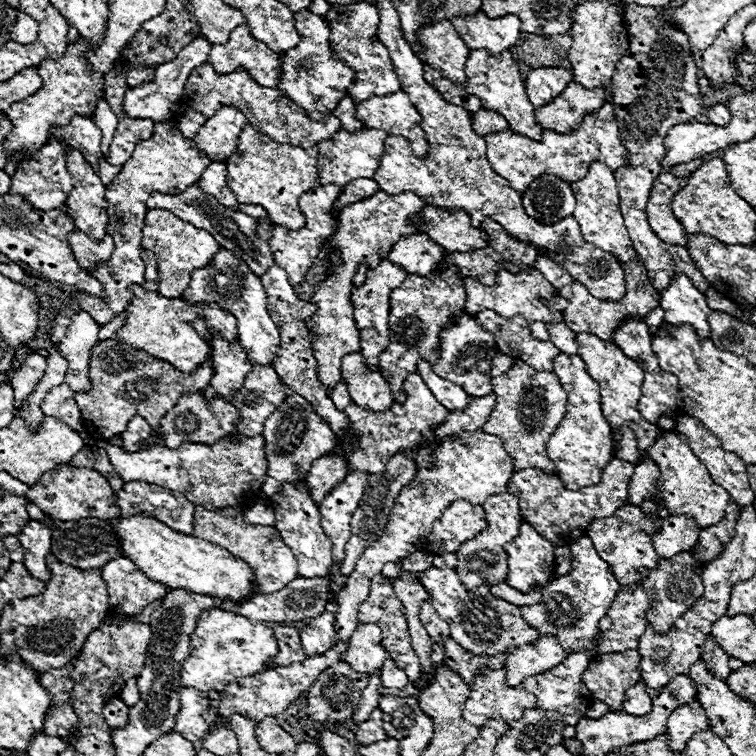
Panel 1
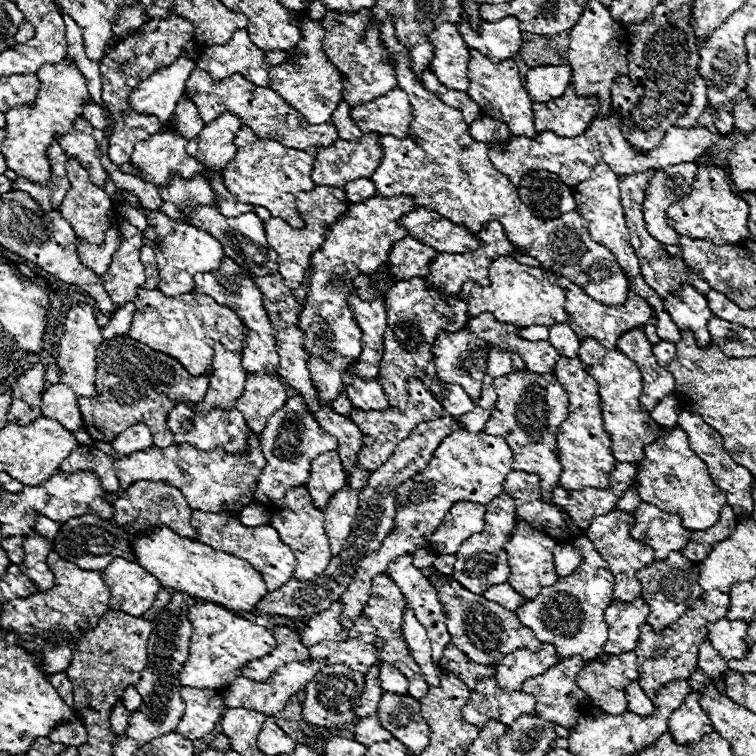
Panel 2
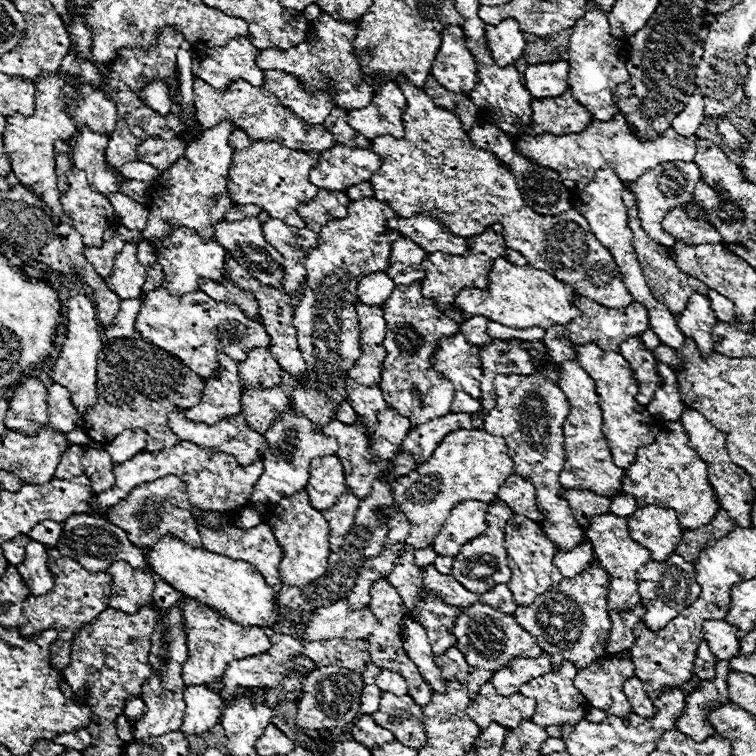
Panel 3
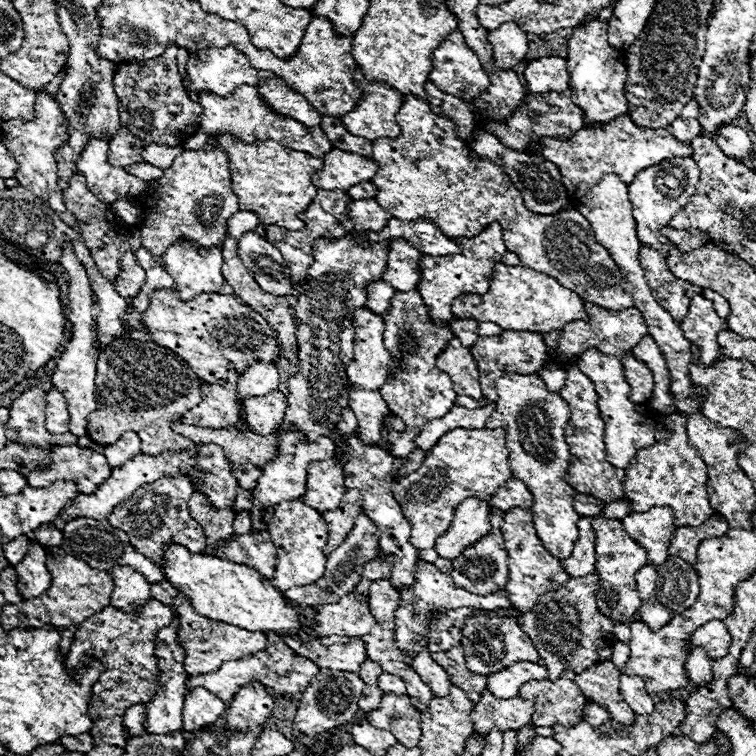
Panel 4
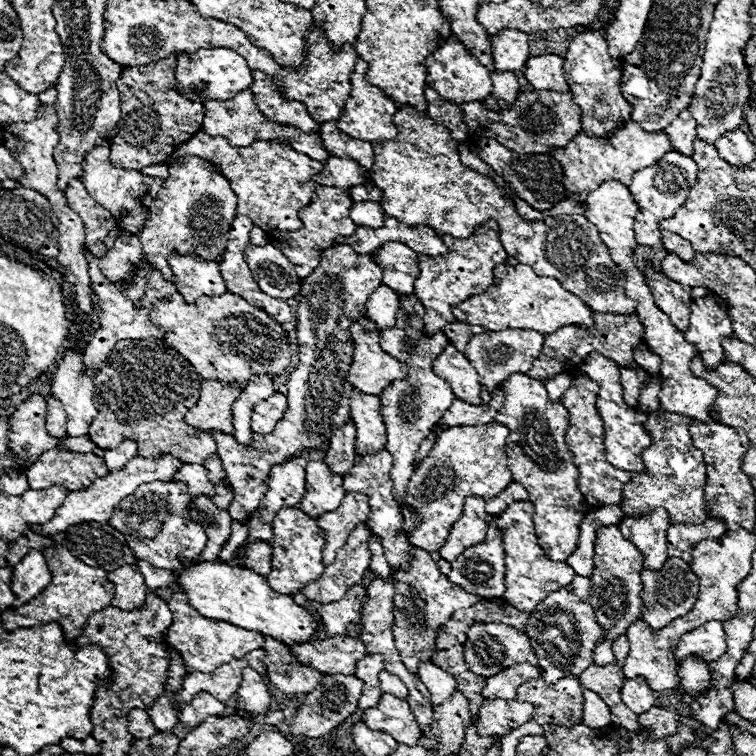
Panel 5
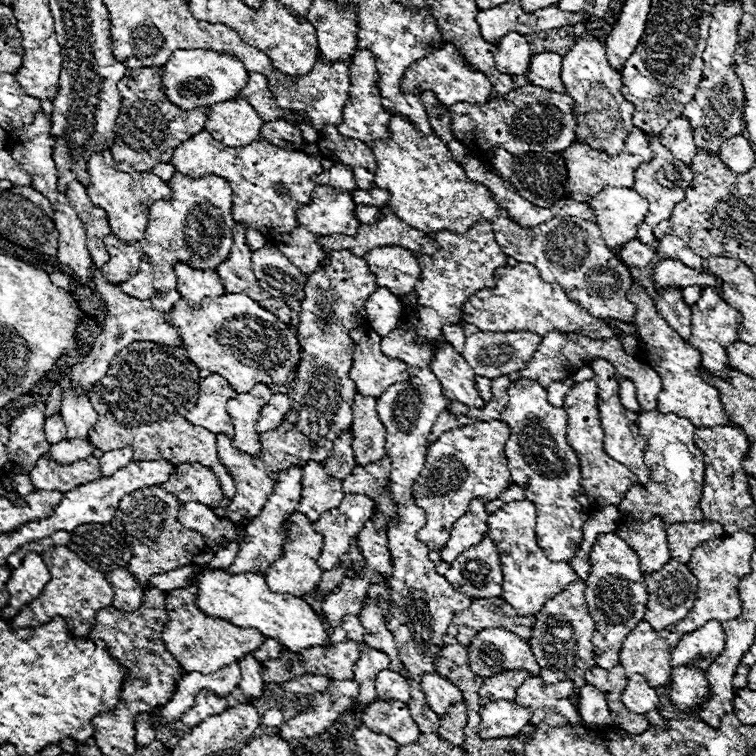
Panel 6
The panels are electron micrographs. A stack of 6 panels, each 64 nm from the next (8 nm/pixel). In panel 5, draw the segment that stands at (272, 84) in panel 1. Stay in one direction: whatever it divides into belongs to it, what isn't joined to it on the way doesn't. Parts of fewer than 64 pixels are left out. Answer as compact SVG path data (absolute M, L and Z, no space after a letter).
M214 48L214 50L196 50L196 52L182 52L178 54L176 62L176 88L180 94L192 102L206 102L206 100L228 100L240 90L248 88L254 82L252 70L248 68L246 60L236 54L232 48Z

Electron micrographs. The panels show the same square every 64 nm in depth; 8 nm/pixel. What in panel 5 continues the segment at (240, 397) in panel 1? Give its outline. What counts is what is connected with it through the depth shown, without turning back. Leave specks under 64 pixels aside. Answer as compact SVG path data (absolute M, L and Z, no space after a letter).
M276 392L272 394L272 398L264 400L264 402L258 402L254 408L252 408L252 430L256 434L266 434L266 432L272 432L276 428L276 424L284 418L284 410L286 410L288 402L286 402L286 396Z

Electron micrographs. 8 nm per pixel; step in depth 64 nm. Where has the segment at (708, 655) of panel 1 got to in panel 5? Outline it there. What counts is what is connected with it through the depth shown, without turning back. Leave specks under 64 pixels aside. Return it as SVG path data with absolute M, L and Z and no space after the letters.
M684 658L684 662L680 662L678 674L682 678L680 684L680 692L694 696L694 694L702 694L704 690L710 688L712 676L710 676L710 668L706 662L700 662L700 658Z

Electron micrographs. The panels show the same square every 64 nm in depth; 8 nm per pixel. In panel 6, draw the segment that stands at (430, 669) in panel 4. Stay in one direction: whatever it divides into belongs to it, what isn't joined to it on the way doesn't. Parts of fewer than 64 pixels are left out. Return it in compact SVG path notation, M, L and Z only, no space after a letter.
M438 672L424 674L424 678L422 678L422 688L424 688L424 694L428 696L430 708L432 708L440 718L446 714L446 710L448 710L450 704L462 700L462 694L460 694L458 686L456 686L454 682L450 682L448 678L440 676Z

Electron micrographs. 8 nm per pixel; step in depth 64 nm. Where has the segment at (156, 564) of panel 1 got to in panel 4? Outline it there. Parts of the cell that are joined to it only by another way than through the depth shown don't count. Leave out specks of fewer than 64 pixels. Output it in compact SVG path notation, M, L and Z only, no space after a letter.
M180 544L164 546L164 578L182 592L198 614L204 614L212 620L228 622L244 630L260 632L278 632L278 634L296 634L300 630L296 610L282 598L282 592L276 590L270 580L262 578L254 568L244 564L230 562L228 558L192 554Z

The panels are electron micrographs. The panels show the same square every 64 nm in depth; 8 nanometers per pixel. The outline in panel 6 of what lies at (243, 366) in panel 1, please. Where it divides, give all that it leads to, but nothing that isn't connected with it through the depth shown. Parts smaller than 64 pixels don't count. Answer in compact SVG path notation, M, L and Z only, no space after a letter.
M211 374L200 379L200 398L196 406L186 414L186 420L194 426L202 426L212 434L234 436L234 426L226 410L228 400L236 396L236 390L220 375Z

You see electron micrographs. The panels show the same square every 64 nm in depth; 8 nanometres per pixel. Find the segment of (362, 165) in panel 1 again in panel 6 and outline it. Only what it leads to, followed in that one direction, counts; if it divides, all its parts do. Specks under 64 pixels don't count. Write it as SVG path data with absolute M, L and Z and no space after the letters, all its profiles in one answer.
M334 162L332 168L324 170L322 174L316 174L312 176L312 180L316 184L322 184L322 186L332 186L332 188L340 188L344 192L350 192L356 188L356 180L354 180L354 172L350 166L342 164L342 162Z

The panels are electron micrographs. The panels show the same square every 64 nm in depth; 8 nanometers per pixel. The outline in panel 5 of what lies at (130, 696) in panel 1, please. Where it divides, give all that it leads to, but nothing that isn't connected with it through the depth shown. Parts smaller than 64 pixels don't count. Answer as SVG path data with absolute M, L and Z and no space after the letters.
M132 710L128 716L128 728L132 730L134 738L150 738L156 734L146 710Z

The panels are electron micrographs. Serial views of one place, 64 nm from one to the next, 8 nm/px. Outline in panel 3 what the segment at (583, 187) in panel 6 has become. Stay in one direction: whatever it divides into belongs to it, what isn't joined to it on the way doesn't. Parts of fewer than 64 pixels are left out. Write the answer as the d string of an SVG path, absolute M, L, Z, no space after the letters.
M616 114L608 122L592 120L588 124L588 128L584 132L580 132L580 134L568 134L568 136L552 136L552 134L520 136L514 142L514 150L520 156L536 162L538 166L556 170L560 174L560 180L564 182L564 186L568 186L568 190L572 190L572 194L574 194L574 192L580 192L592 180L592 176L594 176L594 172L598 168L608 166L608 168L616 170L616 174L622 180L634 182L640 174L644 174L646 170L656 168L658 164L676 162L676 160L692 162L694 156L696 156L696 142L698 142L696 134L686 138L686 136L680 136L674 128L668 128L658 140L642 142L630 132L630 128L626 124L626 118L622 114Z

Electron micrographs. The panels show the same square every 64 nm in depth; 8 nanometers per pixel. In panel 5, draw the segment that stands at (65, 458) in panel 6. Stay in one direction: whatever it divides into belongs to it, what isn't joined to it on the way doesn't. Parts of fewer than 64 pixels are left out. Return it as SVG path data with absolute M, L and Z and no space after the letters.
M84 436L84 438L66 438L64 442L60 442L58 444L60 448L68 448L68 450L76 450L76 452L80 452L80 454L86 454L86 452L92 452L96 446L94 446L94 442L88 438L88 436Z

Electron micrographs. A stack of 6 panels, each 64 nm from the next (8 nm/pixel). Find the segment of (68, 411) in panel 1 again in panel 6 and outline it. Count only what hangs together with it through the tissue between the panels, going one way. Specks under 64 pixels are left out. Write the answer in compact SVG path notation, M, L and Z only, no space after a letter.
M60 412L52 414L50 418L46 418L44 432L46 432L46 438L48 438L50 444L56 444L56 442L66 438L66 426L64 426L64 420L62 420Z

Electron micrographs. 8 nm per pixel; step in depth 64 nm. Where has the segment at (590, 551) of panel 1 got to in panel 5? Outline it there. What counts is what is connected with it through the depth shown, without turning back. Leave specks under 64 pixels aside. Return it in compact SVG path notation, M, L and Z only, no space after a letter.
M576 576L564 590L548 594L536 610L532 610L526 622L526 634L538 656L542 678L546 682L556 682L568 674L580 676L588 666L594 664L594 648L606 634L606 630L596 622L590 604L592 582L588 576Z

